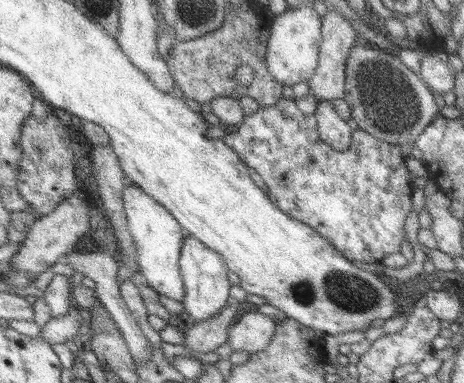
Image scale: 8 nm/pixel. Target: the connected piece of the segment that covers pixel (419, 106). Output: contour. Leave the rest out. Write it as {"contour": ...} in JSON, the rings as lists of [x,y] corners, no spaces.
{"contour":[[[372,45],[353,46],[349,52],[345,77],[345,102],[352,110],[351,117],[359,129],[375,136],[381,141],[401,146],[415,142],[415,139],[433,122],[440,109],[435,96],[419,76],[407,69],[399,60],[397,53],[385,52],[384,49]]]}

